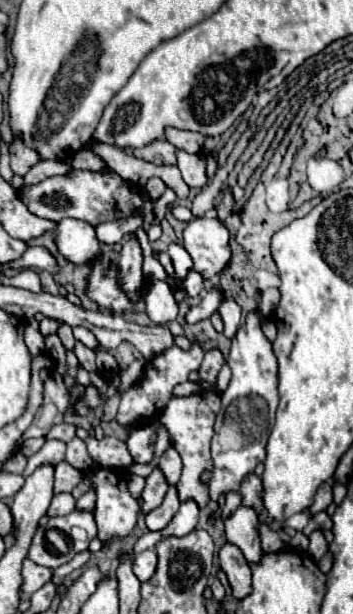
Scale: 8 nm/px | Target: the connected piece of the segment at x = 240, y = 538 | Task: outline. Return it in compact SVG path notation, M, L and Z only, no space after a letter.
M240 505L230 517L226 517L226 539L238 545L248 561L258 561L258 557L262 557L258 517L260 513L246 505Z

